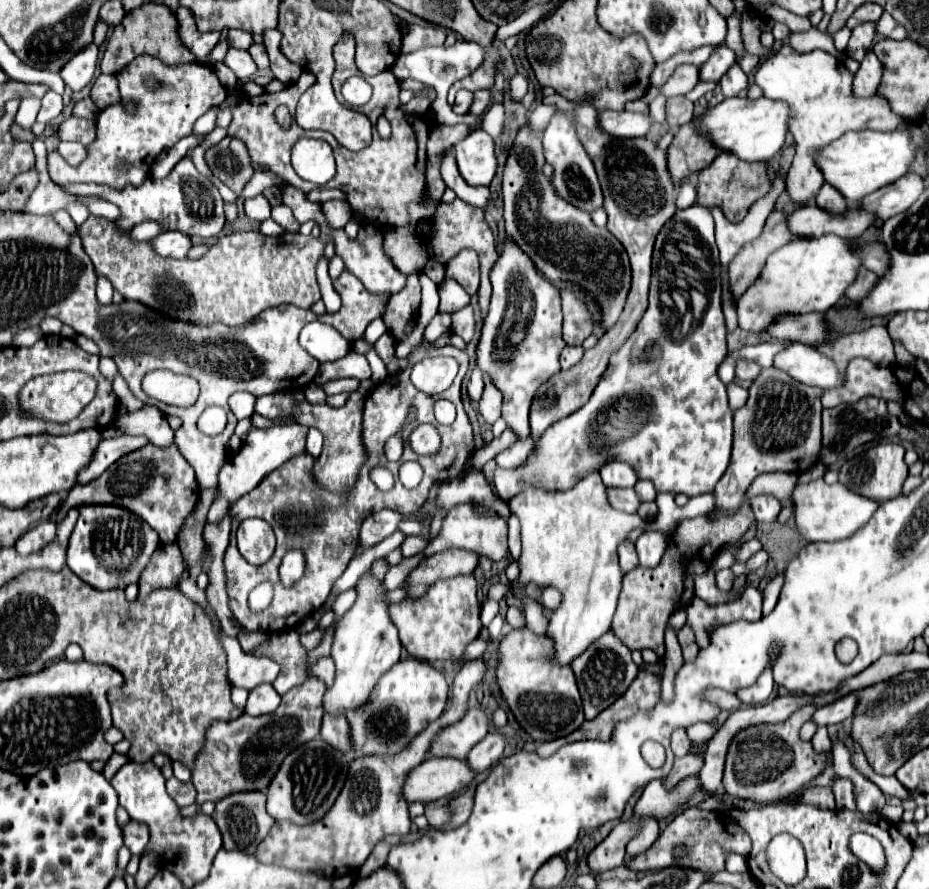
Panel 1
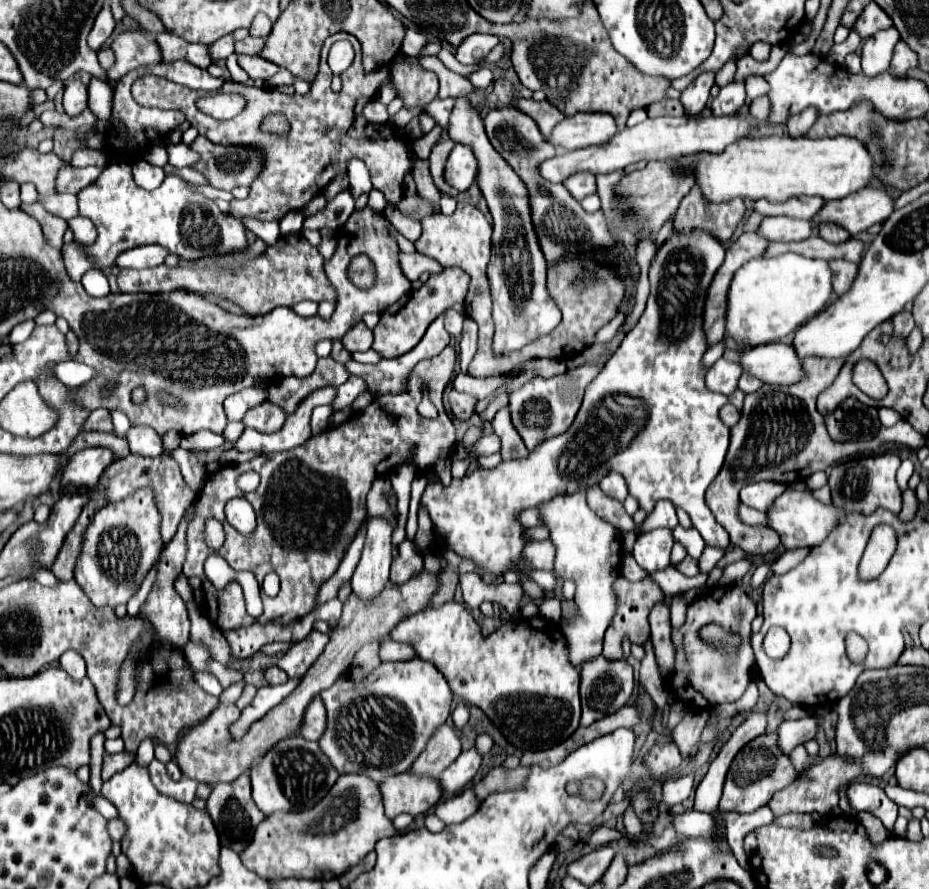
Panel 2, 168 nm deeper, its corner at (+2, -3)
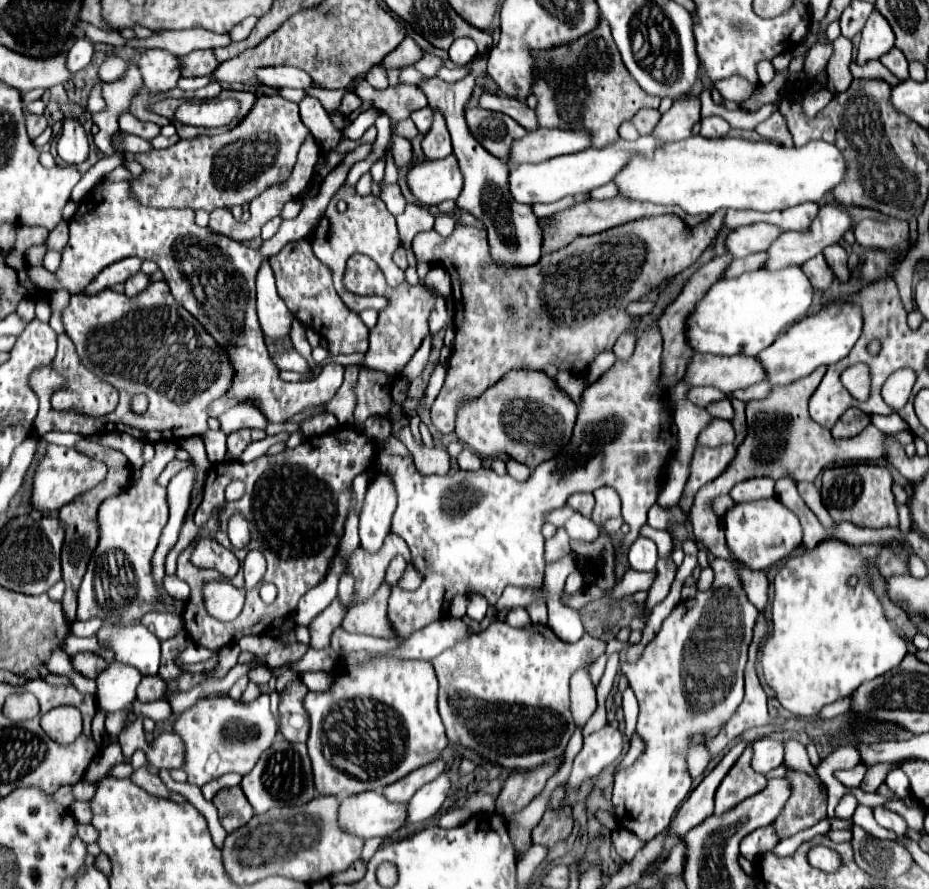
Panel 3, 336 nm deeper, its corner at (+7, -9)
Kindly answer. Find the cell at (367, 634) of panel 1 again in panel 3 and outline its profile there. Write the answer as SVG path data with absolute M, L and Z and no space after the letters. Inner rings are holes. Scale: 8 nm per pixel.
M379 473L367 487L363 511L359 517L359 537L361 547L367 553L377 553L383 547L385 537L391 531L391 515L397 505L397 495L393 495L393 485L389 477Z

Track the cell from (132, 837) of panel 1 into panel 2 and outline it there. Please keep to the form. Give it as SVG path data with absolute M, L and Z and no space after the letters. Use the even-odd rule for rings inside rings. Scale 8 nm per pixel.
M110 819L106 827L108 827L108 833L110 833L110 837L112 837L114 841L120 841L120 839L124 837L124 833L126 833L126 827L122 825L120 819Z

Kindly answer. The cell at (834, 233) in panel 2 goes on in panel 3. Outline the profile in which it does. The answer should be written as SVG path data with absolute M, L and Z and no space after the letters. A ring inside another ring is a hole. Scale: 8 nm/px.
M829 245L823 251L829 267L837 275L839 281L849 281L849 269L847 269L847 253L841 245Z

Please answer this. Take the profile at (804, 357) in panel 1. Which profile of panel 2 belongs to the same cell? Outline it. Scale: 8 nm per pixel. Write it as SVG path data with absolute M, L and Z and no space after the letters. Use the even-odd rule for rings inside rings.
M768 343L746 349L740 357L746 373L770 385L792 385L804 377L802 361L786 343Z

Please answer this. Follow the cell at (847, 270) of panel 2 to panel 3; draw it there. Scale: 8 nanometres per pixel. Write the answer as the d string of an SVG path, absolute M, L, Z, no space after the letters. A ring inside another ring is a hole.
M817 255L817 257L809 259L809 261L805 261L801 265L801 269L805 271L805 275L809 277L809 281L813 283L815 289L825 291L835 281L835 273L829 269L829 265L827 265L827 261L825 261L823 255Z

